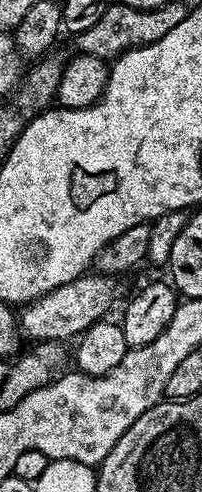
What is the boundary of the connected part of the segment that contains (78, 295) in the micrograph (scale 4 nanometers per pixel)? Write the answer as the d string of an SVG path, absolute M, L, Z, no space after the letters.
M84 274L79 279L32 300L22 309L23 317L17 320L24 337L32 336L35 342L64 342L72 336L78 338L89 326L104 319L115 304L116 277L106 274Z

